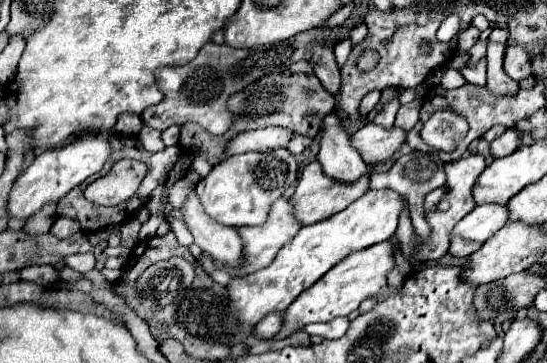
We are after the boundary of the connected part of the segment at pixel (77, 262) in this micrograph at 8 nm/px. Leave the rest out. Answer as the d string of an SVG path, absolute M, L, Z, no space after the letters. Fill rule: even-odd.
M89 251L85 255L69 255L69 257L65 257L65 263L69 267L73 267L75 271L79 271L81 275L85 275L87 271L91 271L95 267L96 259L93 257L93 251Z

